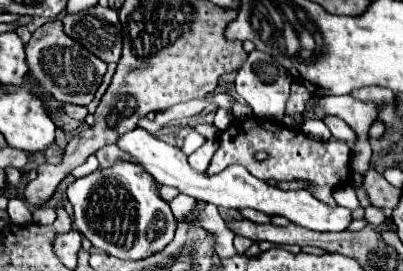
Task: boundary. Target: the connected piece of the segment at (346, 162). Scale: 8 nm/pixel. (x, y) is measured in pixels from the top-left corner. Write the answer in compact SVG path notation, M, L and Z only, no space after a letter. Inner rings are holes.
M258 117L246 121L234 121L226 131L220 133L220 149L212 157L212 163L206 173L214 175L224 171L228 165L240 163L262 181L304 180L308 183L307 190L314 197L330 207L336 207L332 199L332 189L336 185L348 183L350 177L350 149L344 141L314 141L304 135L300 129L286 129L278 121L258 121ZM256 151L268 151L266 161L256 161Z

